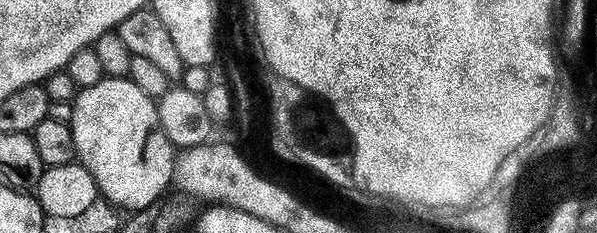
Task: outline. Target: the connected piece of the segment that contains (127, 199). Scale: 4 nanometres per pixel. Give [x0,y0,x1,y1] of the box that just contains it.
[72,77,174,212]

